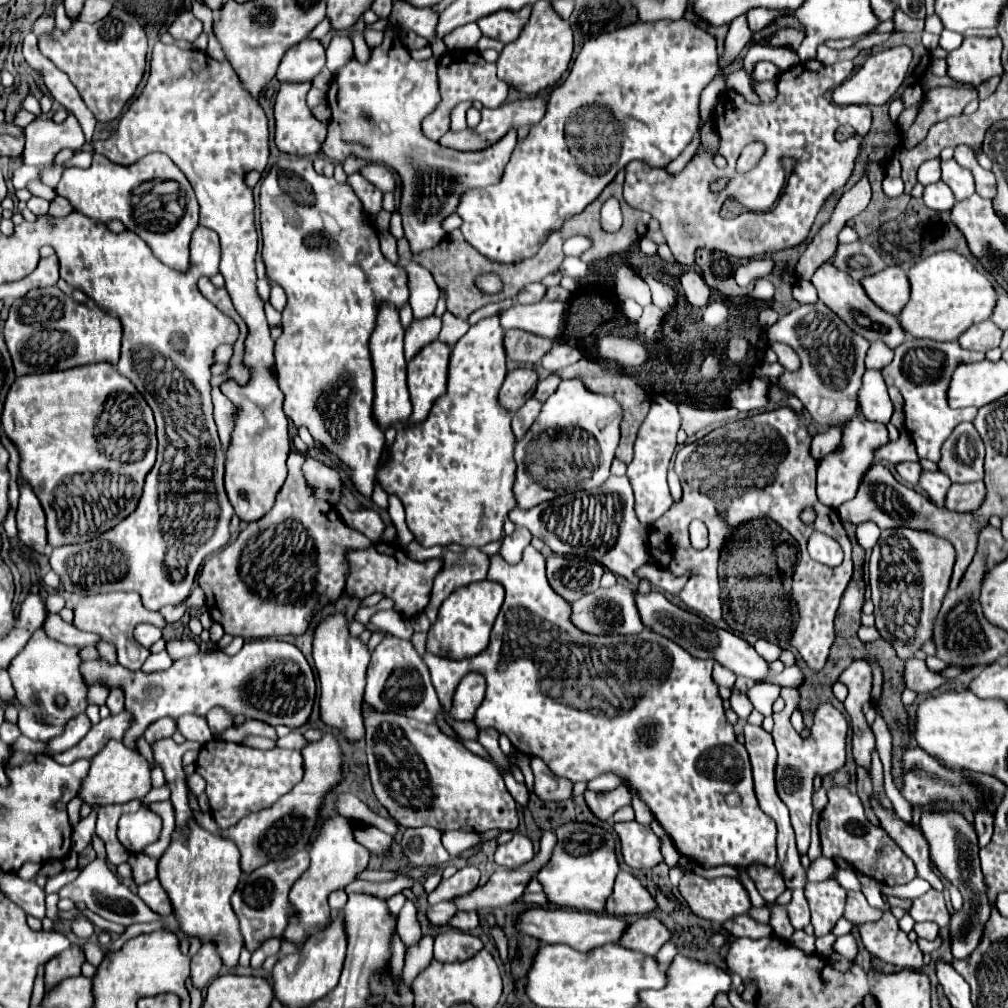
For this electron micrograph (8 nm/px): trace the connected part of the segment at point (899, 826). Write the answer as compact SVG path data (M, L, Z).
M871 796L871 808L875 816L881 820L881 826L893 836L893 840L901 846L901 850L915 862L917 876L927 880L935 890L943 890L943 882L937 878L937 874L929 866L929 846L921 832L919 824L907 824L903 822L893 810L885 810L877 798Z

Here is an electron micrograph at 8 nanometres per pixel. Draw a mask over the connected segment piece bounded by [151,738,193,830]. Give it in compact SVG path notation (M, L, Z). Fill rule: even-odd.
M171 738L155 740L151 744L155 762L161 764L165 770L165 778L171 788L171 802L173 802L175 816L177 816L177 828L181 828L181 830L187 830L187 820L193 818L191 808L189 808L189 798L187 798L185 772L183 772L183 764L181 764L183 754L187 750L191 750L191 746L193 746L193 742L175 744Z

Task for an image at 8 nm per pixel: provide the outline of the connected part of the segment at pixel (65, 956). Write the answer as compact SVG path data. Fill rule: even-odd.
M69 948L63 954L49 960L49 964L45 964L45 992L55 988L65 978L79 976L83 960L85 960L85 956L83 956L81 948Z

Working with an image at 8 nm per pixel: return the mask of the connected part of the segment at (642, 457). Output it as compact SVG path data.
M653 396L653 406L645 418L645 422L639 428L637 442L635 442L635 458L627 468L627 478L635 492L635 512L639 522L645 526L645 530L651 530L655 520L661 518L673 504L673 498L669 494L667 486L667 468L677 448L677 430L681 428L681 416L677 405L663 396Z

